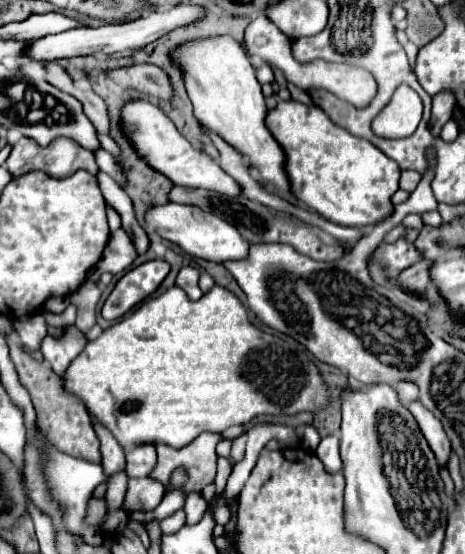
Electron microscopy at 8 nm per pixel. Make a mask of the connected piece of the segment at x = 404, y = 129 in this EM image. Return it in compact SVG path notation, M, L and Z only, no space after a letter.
M400 85L386 109L372 121L372 131L378 137L386 139L402 139L410 137L422 119L420 97L410 91L410 87Z

